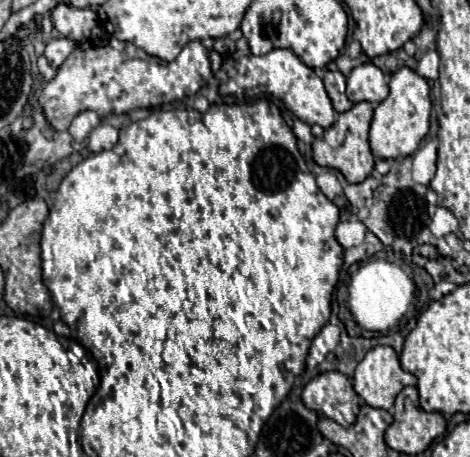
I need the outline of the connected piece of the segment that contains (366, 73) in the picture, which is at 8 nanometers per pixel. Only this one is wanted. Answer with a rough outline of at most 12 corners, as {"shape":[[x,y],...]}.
{"shape":[[362,63],[348,75],[352,103],[378,105],[388,83],[376,65]]}

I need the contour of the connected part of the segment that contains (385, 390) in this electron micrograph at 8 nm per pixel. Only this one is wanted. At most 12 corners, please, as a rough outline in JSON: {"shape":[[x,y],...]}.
{"shape":[[372,347],[354,373],[354,391],[390,409],[416,382],[396,351]]}

